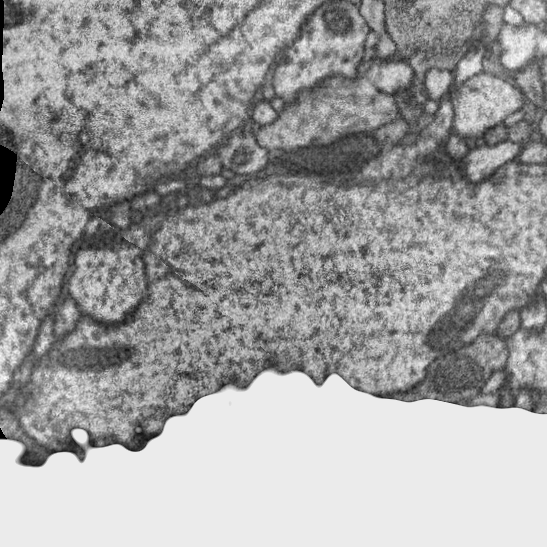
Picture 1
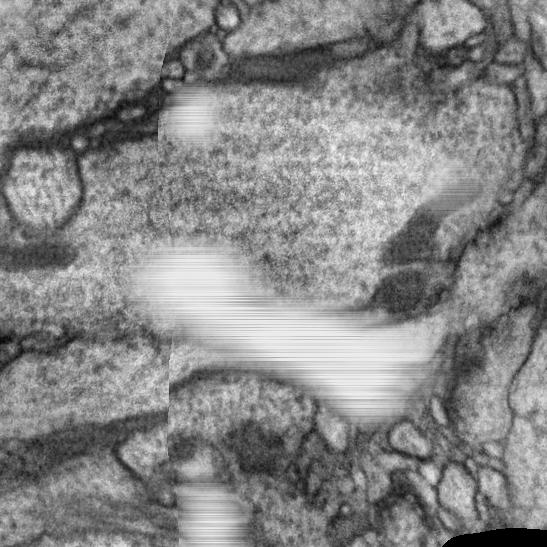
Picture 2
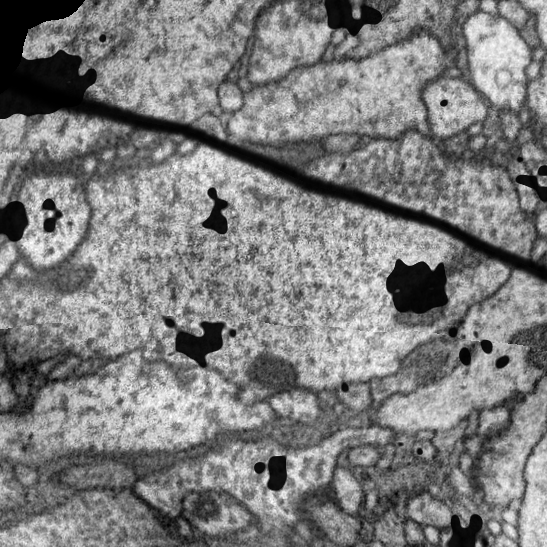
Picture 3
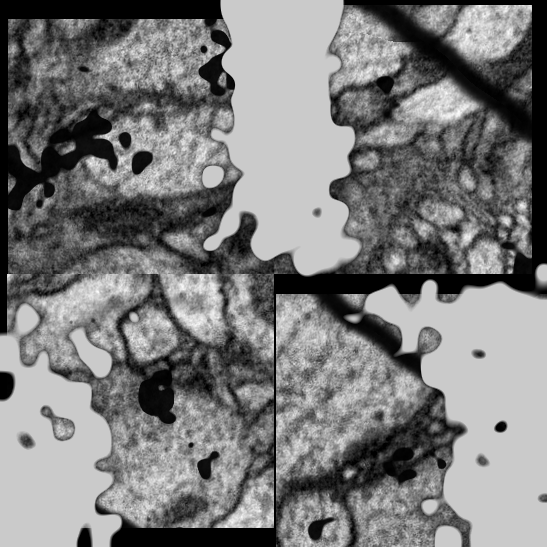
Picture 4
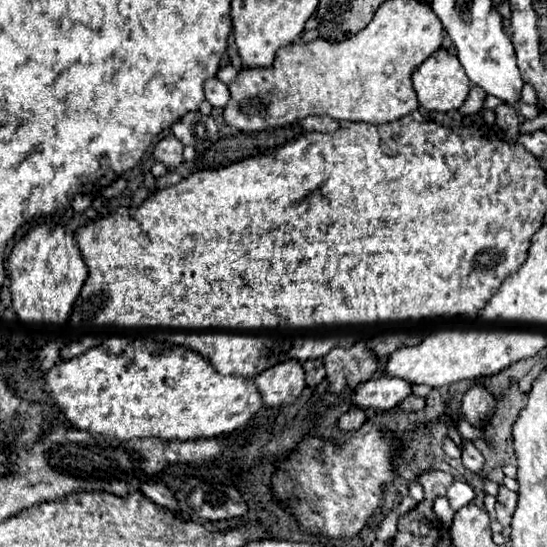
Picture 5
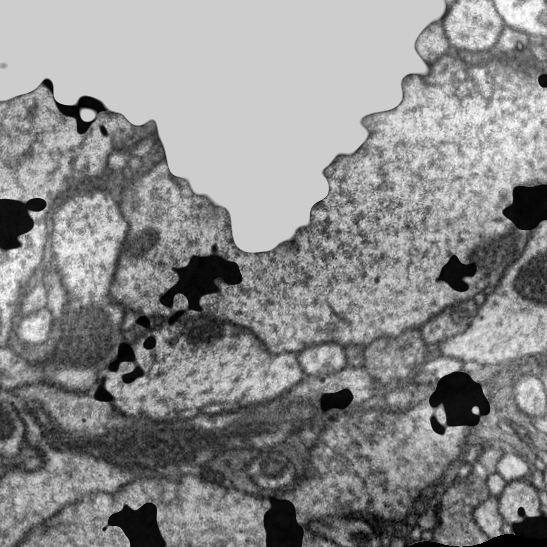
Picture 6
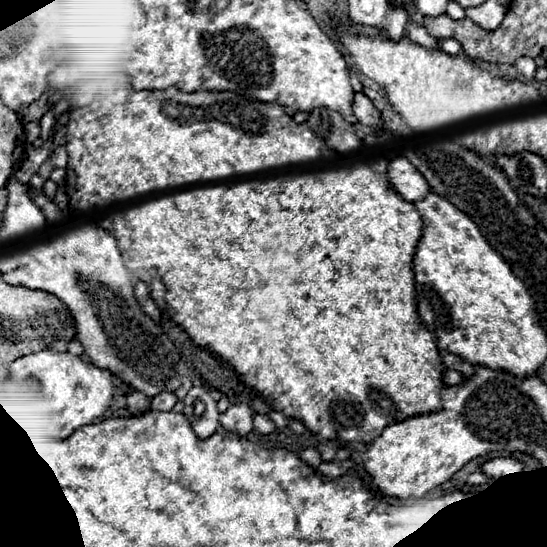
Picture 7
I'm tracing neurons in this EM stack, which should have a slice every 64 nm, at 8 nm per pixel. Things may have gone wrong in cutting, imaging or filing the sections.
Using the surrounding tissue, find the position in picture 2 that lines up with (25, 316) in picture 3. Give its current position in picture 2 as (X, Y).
(23, 288)

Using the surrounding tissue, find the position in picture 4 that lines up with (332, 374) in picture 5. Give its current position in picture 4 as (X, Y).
(344, 114)

